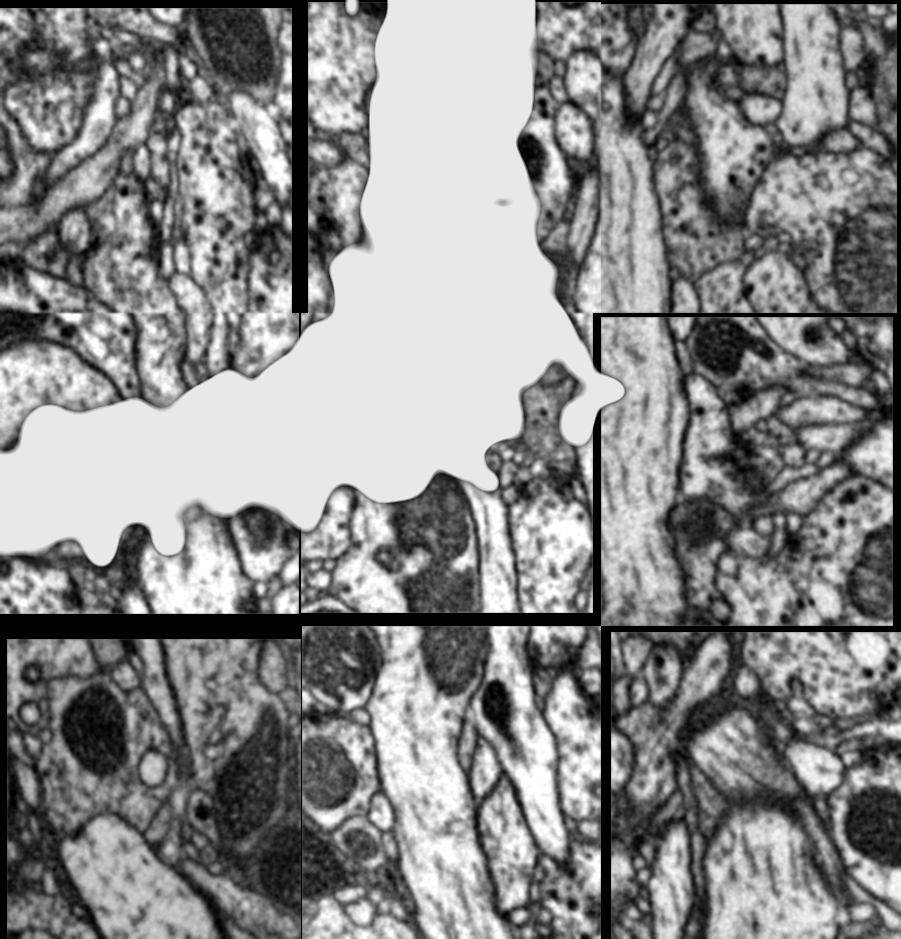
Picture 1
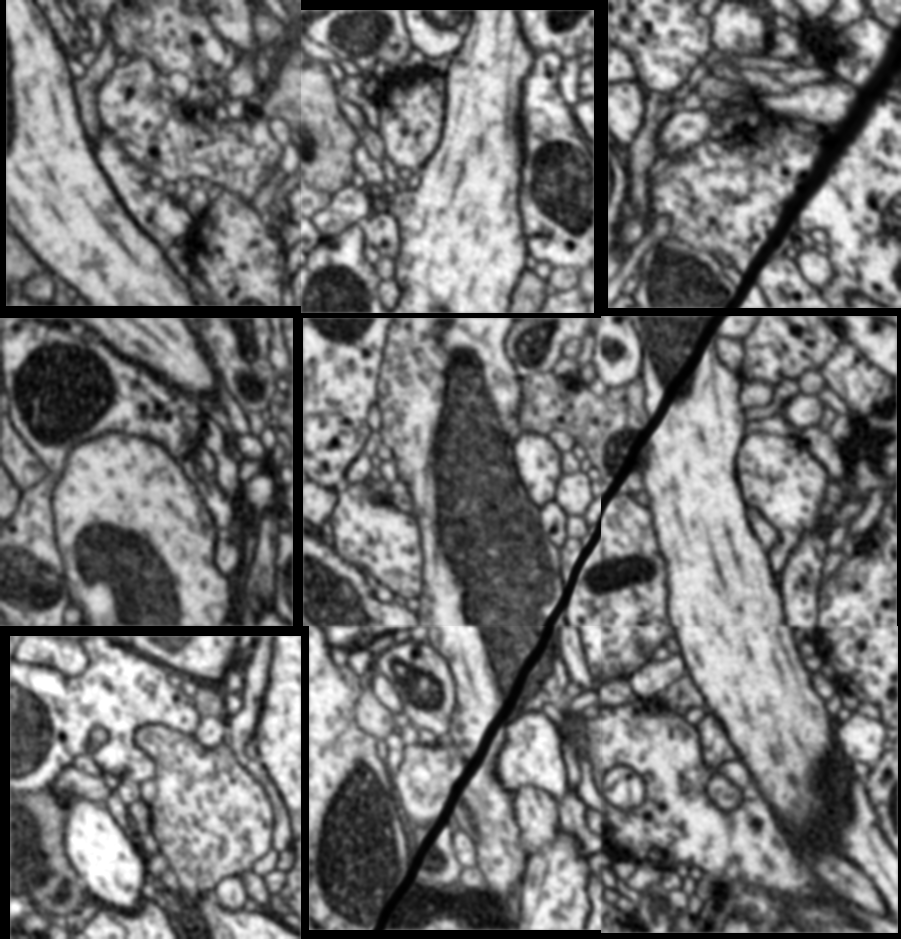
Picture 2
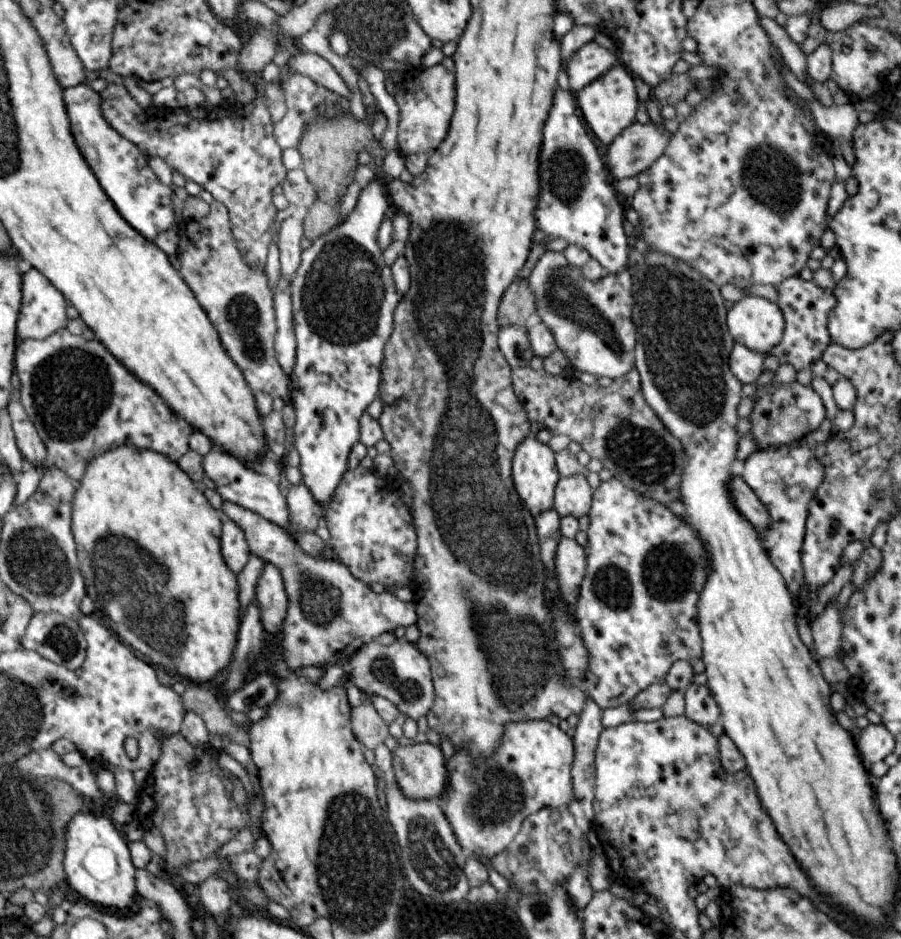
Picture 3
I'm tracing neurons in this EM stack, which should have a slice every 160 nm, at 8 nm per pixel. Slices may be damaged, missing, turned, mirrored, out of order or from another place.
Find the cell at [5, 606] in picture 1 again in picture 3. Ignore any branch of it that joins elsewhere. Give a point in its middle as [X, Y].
[19, 703]

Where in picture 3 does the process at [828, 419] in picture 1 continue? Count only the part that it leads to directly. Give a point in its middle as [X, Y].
[784, 415]

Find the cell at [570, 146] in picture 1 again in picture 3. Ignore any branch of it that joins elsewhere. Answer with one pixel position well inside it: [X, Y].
[609, 105]

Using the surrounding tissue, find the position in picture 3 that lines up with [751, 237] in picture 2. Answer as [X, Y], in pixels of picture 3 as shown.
[726, 232]

